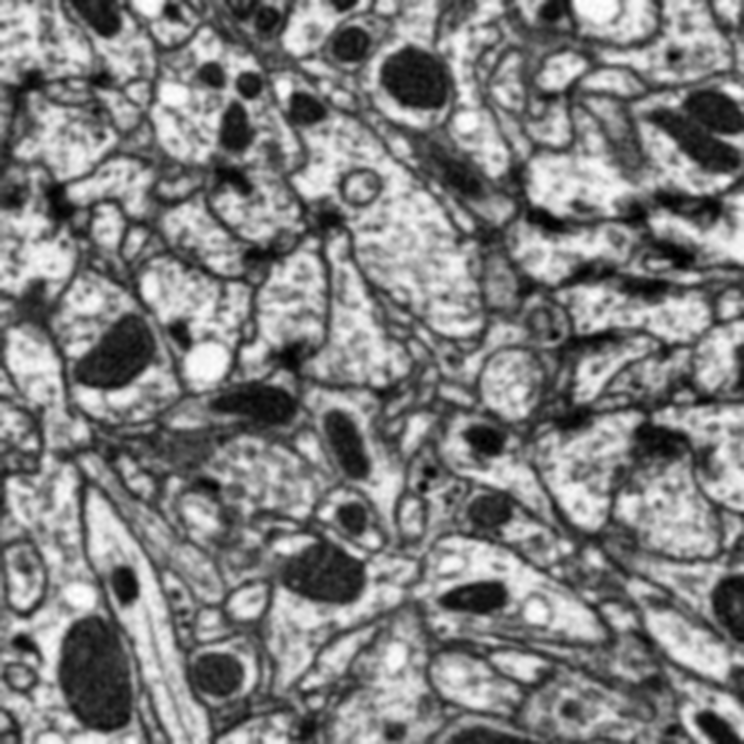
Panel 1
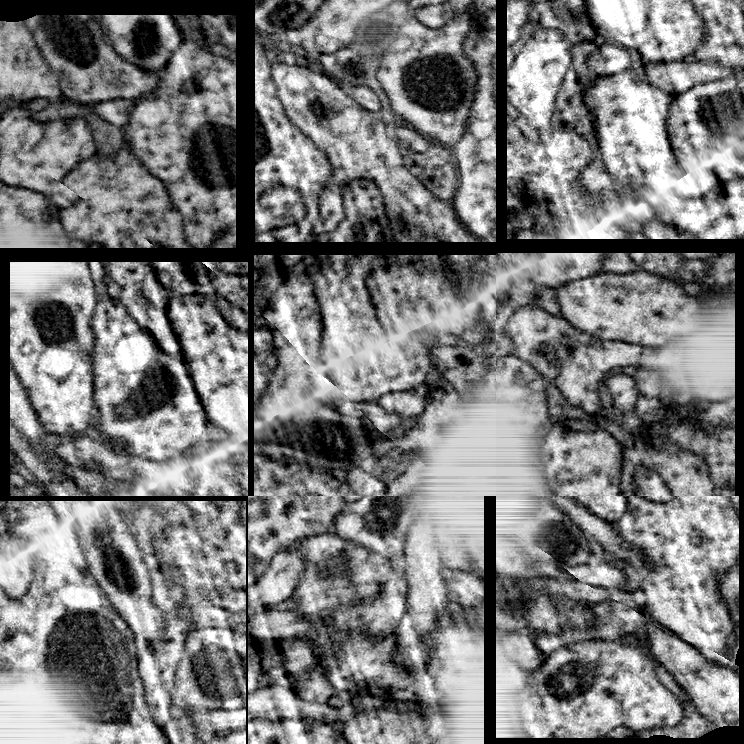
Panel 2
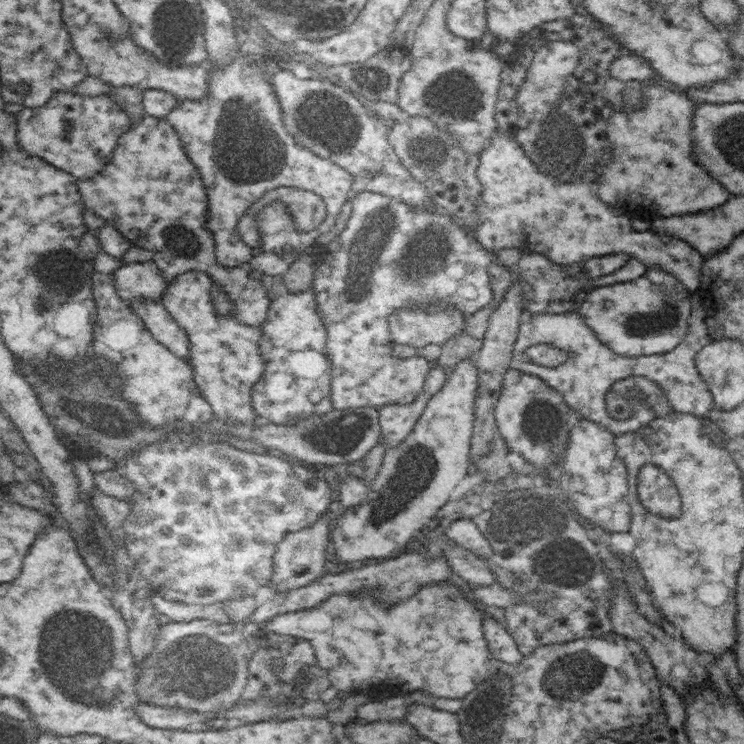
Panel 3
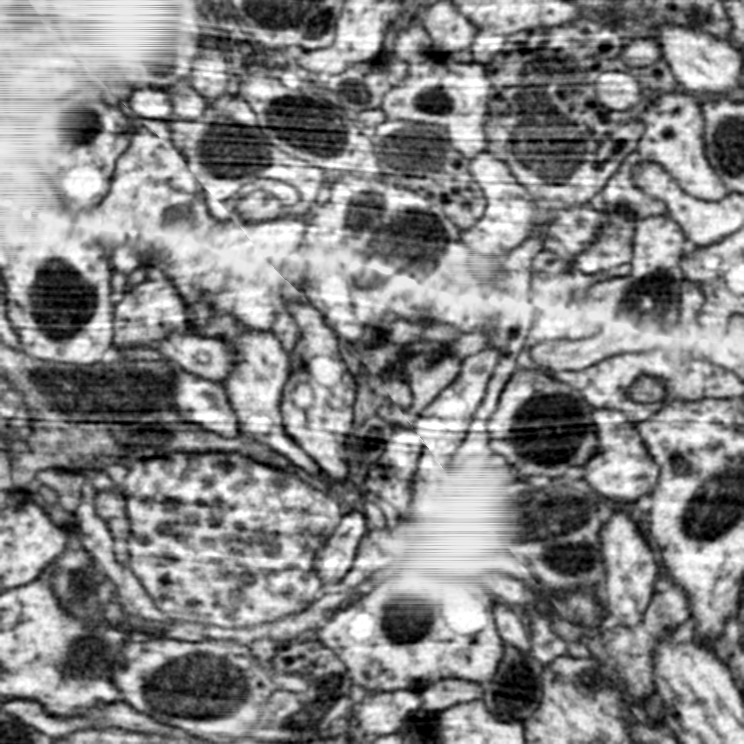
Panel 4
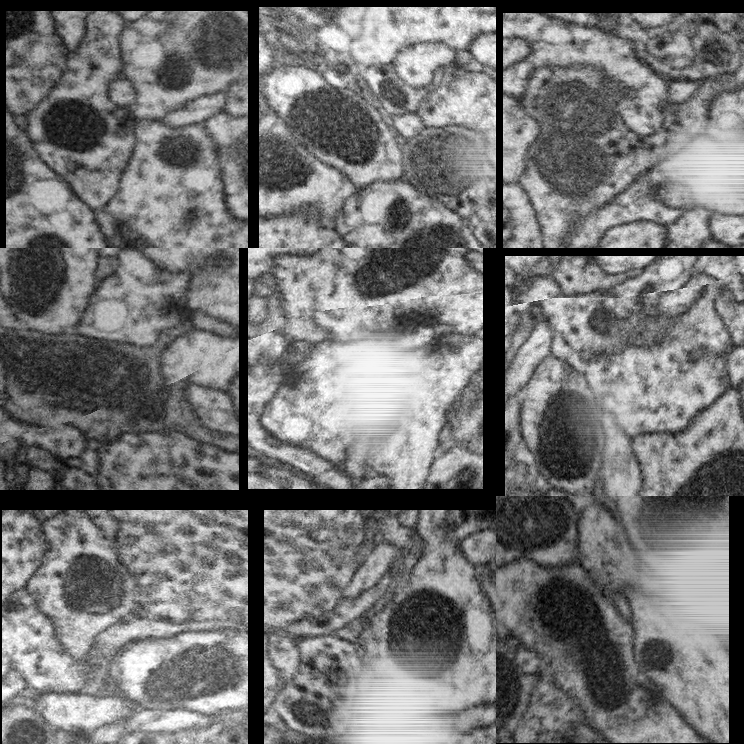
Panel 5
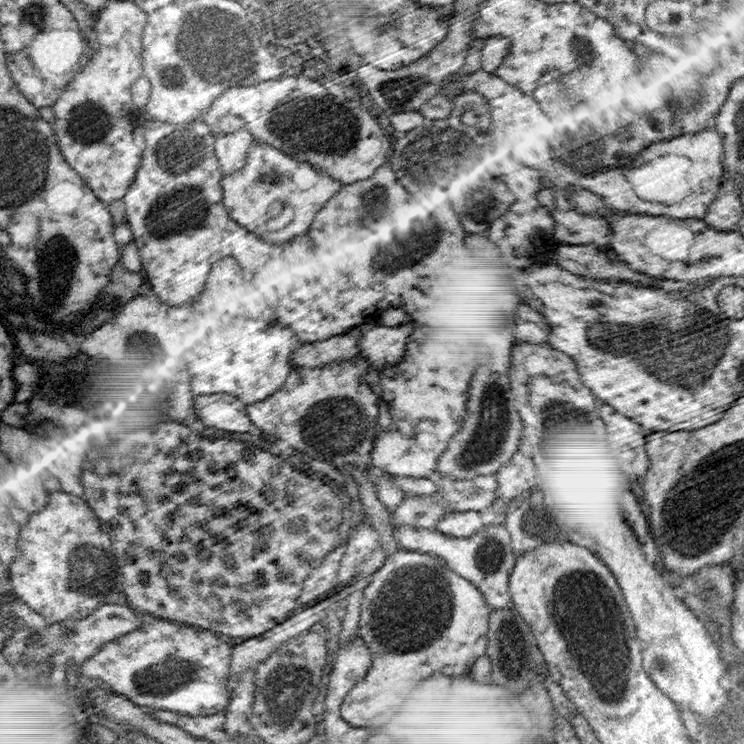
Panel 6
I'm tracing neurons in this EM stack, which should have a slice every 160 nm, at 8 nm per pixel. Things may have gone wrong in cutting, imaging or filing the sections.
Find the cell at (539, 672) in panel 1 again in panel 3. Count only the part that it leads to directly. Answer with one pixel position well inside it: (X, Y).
(503, 645)

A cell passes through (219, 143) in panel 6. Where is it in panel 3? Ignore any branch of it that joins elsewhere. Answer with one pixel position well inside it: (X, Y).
(102, 36)

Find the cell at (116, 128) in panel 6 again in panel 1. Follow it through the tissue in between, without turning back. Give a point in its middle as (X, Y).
(75, 142)

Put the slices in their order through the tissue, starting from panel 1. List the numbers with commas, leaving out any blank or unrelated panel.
1, 2, 3, 4, 5, 6

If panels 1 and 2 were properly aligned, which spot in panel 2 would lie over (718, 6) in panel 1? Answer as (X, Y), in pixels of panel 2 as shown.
(741, 4)

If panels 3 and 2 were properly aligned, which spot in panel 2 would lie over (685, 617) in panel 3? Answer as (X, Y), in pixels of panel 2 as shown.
(677, 600)

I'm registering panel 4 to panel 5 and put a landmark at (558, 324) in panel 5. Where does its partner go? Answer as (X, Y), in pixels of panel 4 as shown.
(533, 328)

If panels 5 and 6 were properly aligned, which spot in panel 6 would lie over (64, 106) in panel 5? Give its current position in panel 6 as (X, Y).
(80, 99)

